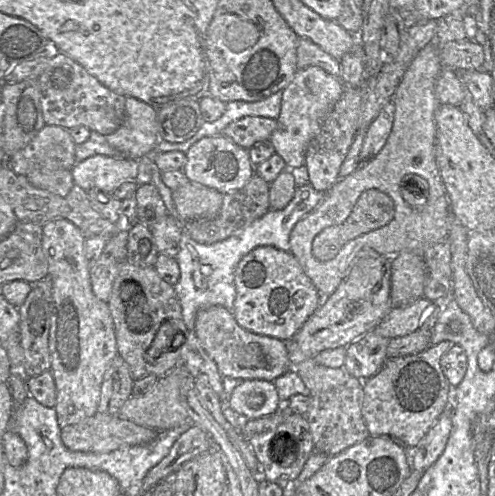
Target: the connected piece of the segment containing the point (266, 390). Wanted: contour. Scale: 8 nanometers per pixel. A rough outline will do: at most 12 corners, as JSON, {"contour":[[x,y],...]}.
{"contour":[[242,381],[226,402],[245,420],[284,407],[274,383]]}

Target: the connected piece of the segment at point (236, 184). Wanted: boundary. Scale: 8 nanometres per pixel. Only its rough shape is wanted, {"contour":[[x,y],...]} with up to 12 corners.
{"contour":[[222,133],[185,154],[188,181],[224,195],[255,174],[248,150]]}

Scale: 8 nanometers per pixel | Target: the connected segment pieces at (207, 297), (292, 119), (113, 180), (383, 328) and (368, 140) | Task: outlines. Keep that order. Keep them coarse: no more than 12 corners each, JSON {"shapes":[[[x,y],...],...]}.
{"shapes":[[[296,187],[213,244],[182,233],[174,289],[187,329],[201,309],[233,311],[235,268],[260,246],[290,252],[292,228],[326,192]],[[320,67],[282,91],[269,140],[294,169],[345,84]],[[93,155],[72,168],[74,183],[113,193],[135,181],[139,161]],[[432,304],[392,308],[373,331],[388,339],[418,330]],[[391,100],[367,128],[359,166],[374,158],[385,145],[393,126]]]}

